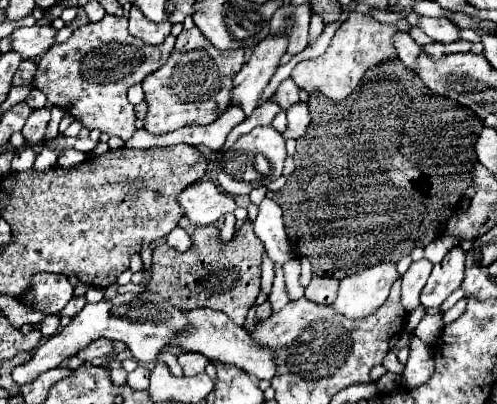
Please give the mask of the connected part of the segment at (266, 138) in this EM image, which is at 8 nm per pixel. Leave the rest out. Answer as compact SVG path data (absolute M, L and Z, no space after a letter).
M257 126L249 134L241 136L227 154L263 154L273 164L268 179L275 180L283 174L283 162L287 158L285 138L273 126Z

